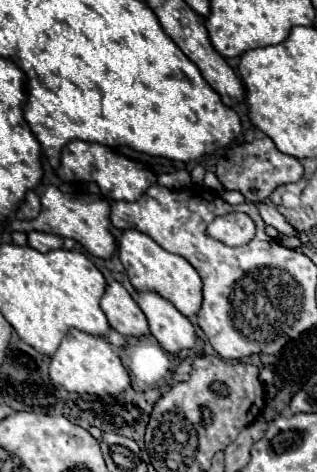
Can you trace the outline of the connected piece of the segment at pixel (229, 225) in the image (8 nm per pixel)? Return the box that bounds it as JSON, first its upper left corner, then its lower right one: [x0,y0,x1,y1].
[208,213,254,247]

